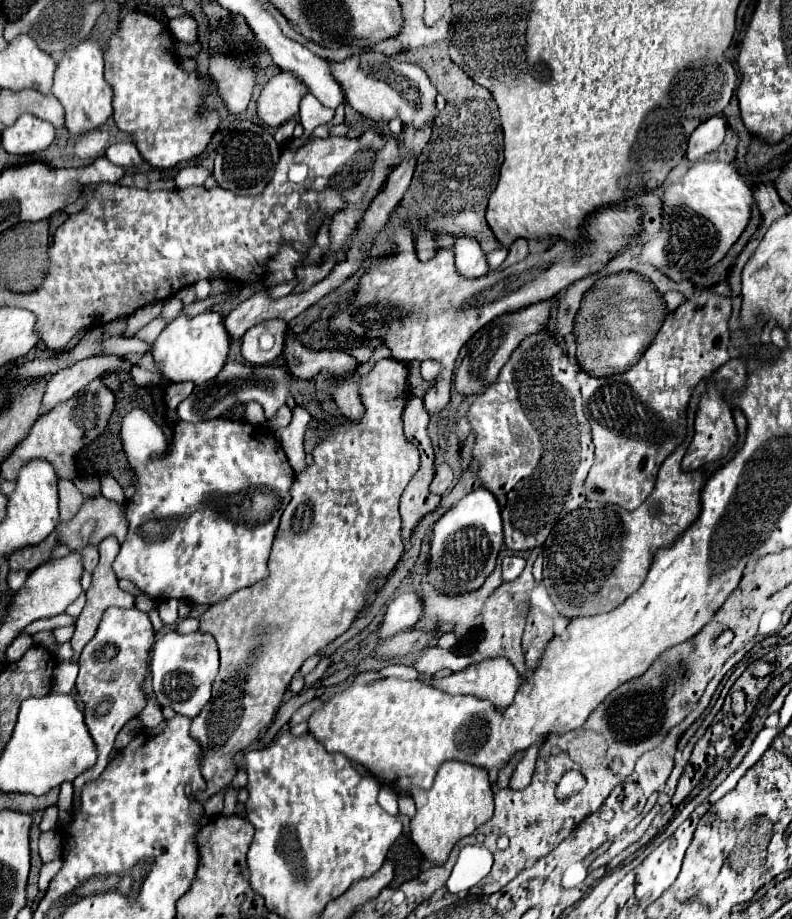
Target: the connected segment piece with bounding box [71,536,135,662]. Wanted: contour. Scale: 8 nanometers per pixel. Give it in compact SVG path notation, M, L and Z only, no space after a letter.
M107 536L107 538L99 544L99 556L101 556L101 558L99 558L97 568L93 570L91 586L89 586L89 590L85 592L85 596L87 596L85 608L83 608L83 612L79 614L77 622L75 622L75 634L73 634L73 638L71 638L71 646L73 646L73 650L75 650L73 662L75 662L77 656L81 654L83 646L93 638L93 634L95 634L95 630L97 630L97 624L101 622L101 616L103 616L103 612L105 612L107 608L111 608L111 606L133 608L133 606L135 606L135 598L133 598L129 592L123 592L123 590L119 588L117 576L115 576L115 572L111 570L111 564L113 564L113 560L115 560L117 554L119 554L119 542L117 542L117 538L115 538L115 536Z

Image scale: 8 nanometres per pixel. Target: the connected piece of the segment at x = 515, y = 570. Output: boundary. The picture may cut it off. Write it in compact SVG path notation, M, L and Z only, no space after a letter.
M521 556L503 558L503 580L515 580L525 568L525 560Z

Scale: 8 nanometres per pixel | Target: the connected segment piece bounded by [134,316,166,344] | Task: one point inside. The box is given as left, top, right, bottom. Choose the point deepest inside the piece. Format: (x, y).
(149, 333)

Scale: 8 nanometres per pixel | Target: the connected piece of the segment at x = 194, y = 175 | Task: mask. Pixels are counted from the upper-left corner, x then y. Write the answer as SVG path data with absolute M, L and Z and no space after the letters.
M185 166L179 170L175 184L177 188L185 188L185 186L201 186L205 180L209 178L209 170L203 166Z

